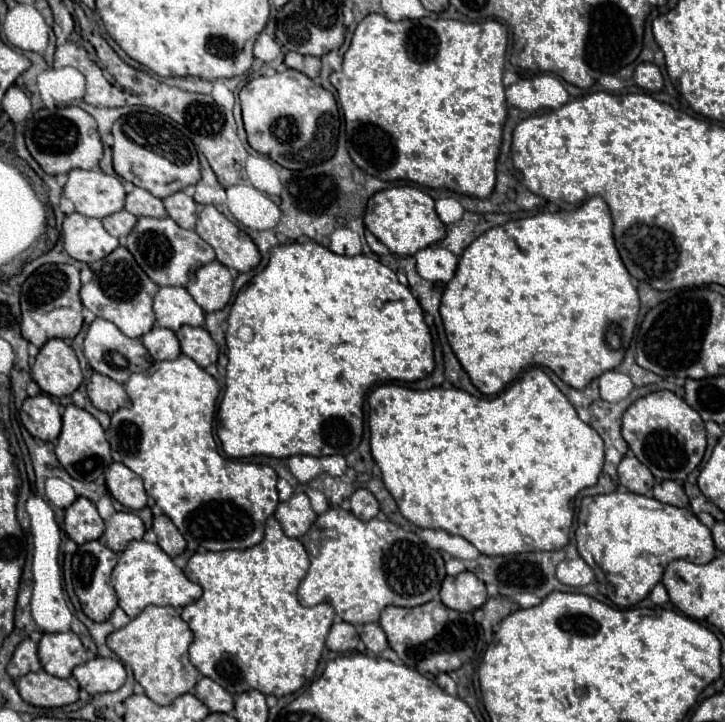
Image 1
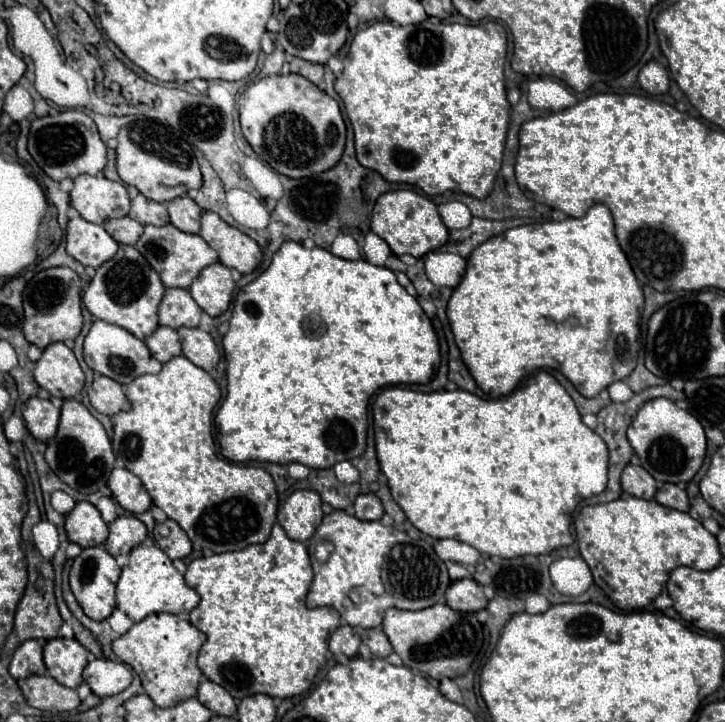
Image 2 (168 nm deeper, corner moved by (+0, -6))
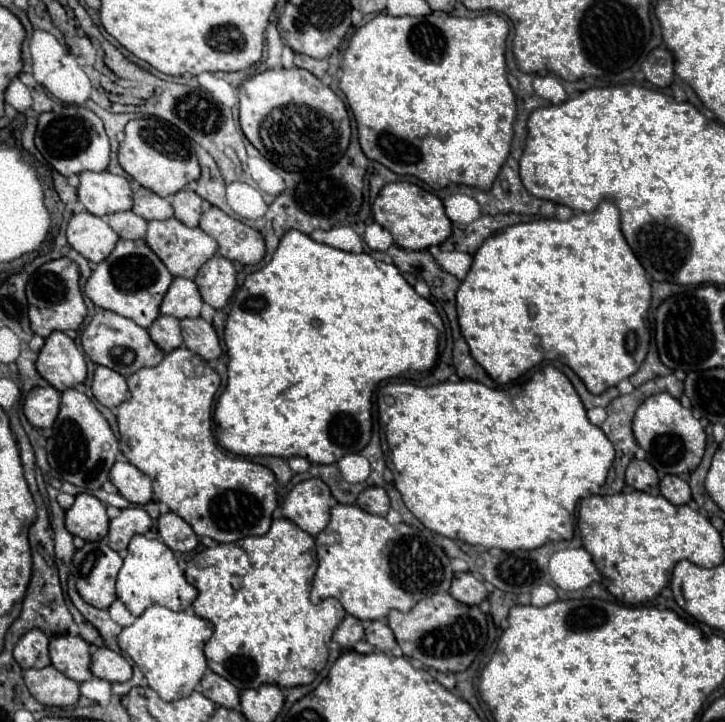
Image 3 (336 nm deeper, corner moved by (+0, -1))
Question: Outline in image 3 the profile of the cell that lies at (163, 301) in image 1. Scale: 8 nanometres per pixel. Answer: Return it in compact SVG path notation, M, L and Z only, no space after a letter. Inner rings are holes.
M176 277L164 295L164 301L160 305L162 315L172 315L176 319L196 319L200 317L202 309L202 297L198 293L198 287L192 279Z

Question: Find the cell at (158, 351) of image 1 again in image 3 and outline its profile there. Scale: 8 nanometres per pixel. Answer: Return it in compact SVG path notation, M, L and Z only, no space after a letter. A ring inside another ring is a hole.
M160 315L150 327L148 333L152 335L152 341L164 351L170 353L182 345L182 333L180 333L180 321L176 317Z

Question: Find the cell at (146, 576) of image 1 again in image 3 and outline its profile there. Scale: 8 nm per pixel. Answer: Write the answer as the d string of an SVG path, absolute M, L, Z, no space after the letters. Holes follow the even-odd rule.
M155 530L149 531L149 538L145 534L134 535L128 545L128 555L124 559L124 565L116 579L118 599L136 617L142 615L150 605L162 605L172 611L190 611L190 607L198 595L196 587L192 587L186 581L184 573L180 571L172 549L166 543L156 541L156 539L160 539L160 537Z

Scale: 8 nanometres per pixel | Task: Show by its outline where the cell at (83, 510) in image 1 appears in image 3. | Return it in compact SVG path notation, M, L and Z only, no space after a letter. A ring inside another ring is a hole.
M90 493L76 495L74 505L66 511L65 528L84 541L100 541L108 535L106 507Z

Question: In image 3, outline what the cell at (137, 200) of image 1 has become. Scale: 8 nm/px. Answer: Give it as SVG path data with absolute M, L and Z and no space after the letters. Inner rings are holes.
M140 187L134 193L134 207L132 211L140 217L144 217L146 221L152 219L170 219L172 217L172 205L168 199L158 197L154 191Z

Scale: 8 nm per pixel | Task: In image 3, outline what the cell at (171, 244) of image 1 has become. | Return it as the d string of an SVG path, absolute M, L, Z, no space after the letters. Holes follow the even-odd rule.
M174 217L166 219L166 221L150 221L148 233L146 233L146 243L160 257L160 261L168 267L168 271L174 277L184 277L184 279L194 279L198 269L218 251L218 243L210 235L206 235L200 227L190 229Z

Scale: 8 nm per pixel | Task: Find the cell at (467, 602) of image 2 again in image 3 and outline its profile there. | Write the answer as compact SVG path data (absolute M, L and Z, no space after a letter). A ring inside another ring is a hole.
M466 571L466 573L458 573L454 577L452 587L450 587L450 595L456 601L464 603L464 605L478 605L488 597L488 591L486 591L484 583L476 575Z

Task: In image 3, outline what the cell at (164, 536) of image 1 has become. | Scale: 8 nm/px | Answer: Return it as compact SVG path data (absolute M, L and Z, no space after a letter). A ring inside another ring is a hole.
M166 513L160 515L158 519L158 533L162 537L162 541L172 549L172 551L192 551L198 545L198 537L194 535L192 527L180 519L174 513Z

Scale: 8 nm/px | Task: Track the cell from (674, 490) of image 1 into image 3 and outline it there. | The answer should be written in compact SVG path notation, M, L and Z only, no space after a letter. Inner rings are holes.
M666 475L660 481L660 495L666 497L672 505L686 505L692 499L688 483L676 475Z

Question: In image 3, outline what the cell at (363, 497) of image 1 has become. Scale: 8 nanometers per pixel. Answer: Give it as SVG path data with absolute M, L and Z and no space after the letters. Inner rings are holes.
M368 487L360 493L356 505L368 513L374 513L374 515L382 515L386 517L386 513L390 511L390 501L388 501L388 495L382 487Z

